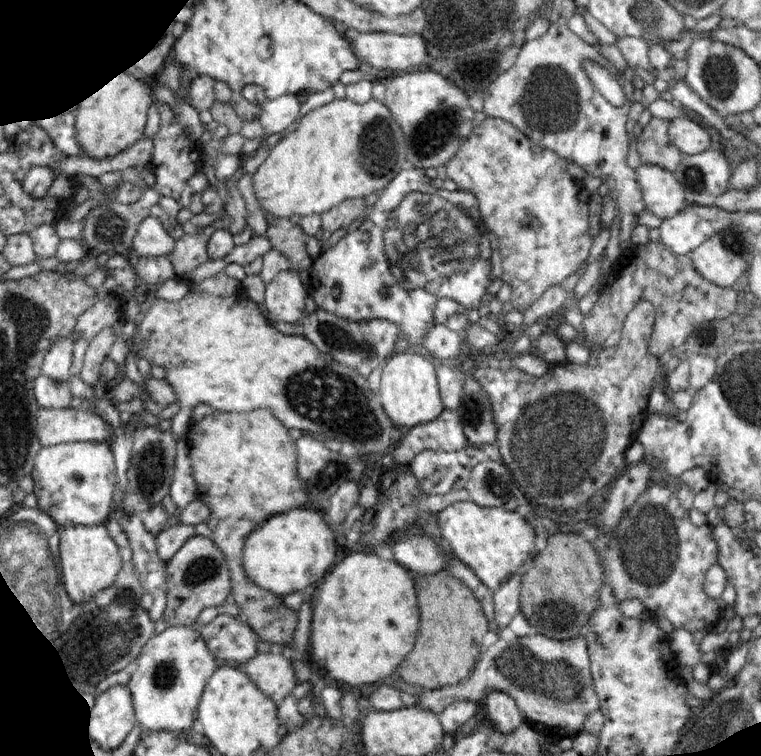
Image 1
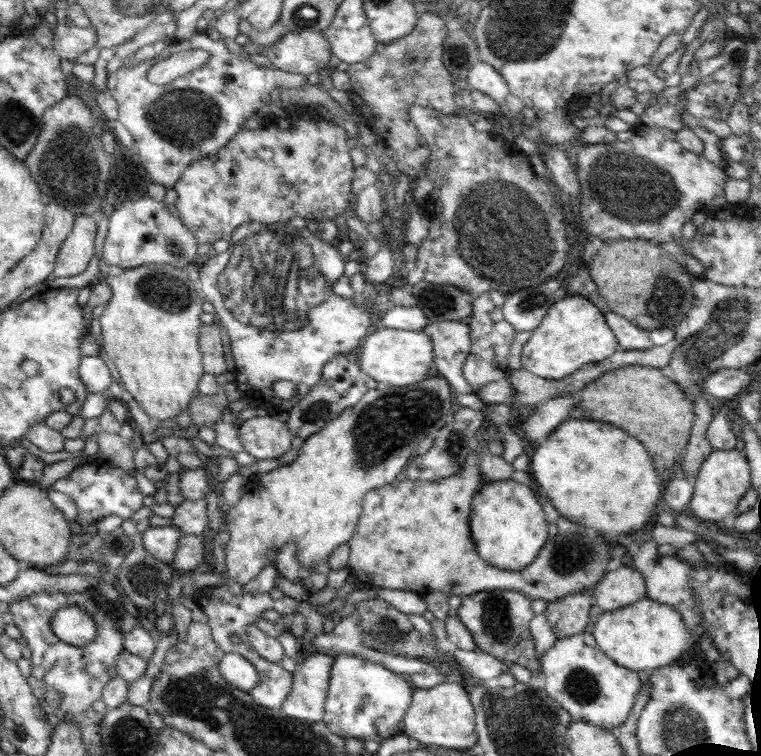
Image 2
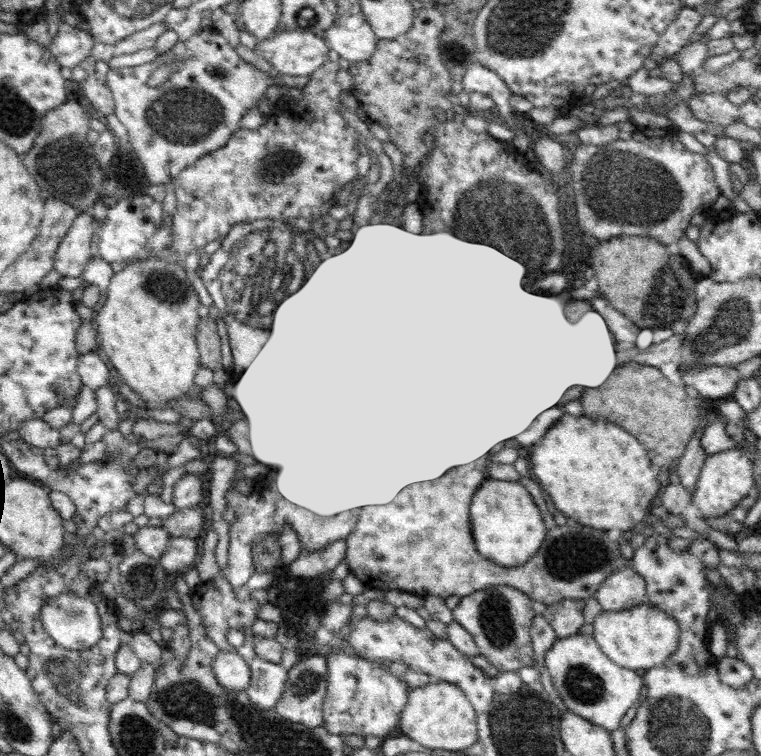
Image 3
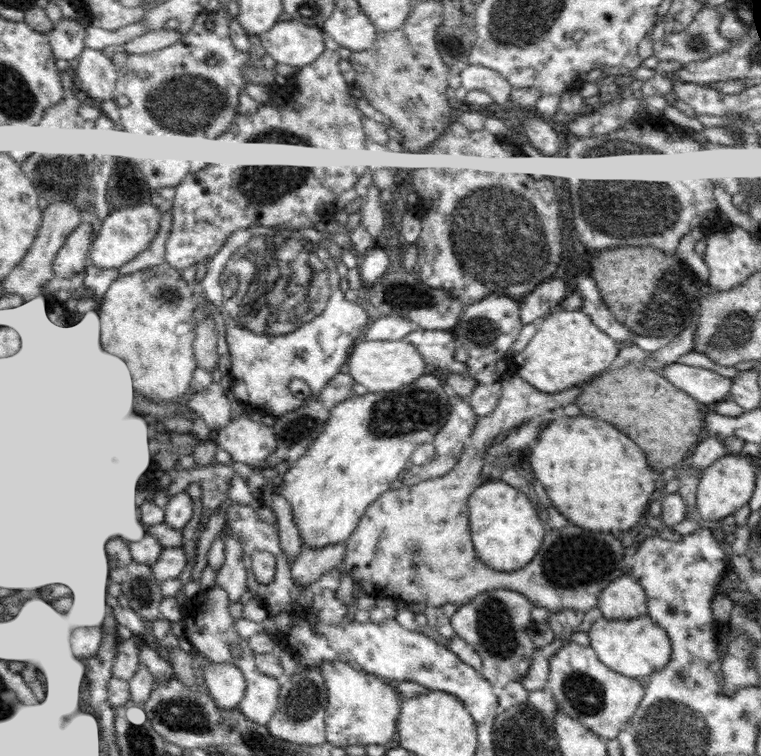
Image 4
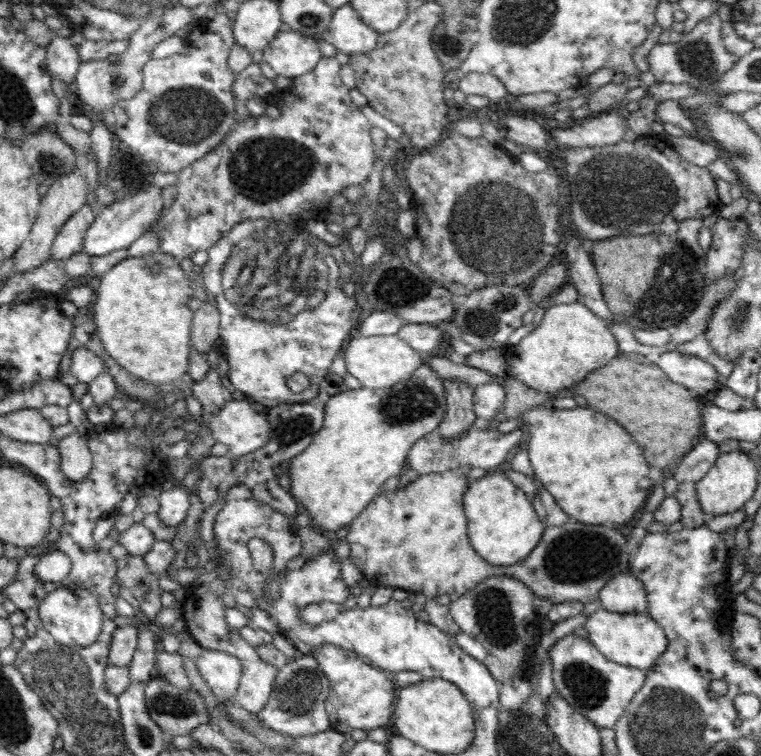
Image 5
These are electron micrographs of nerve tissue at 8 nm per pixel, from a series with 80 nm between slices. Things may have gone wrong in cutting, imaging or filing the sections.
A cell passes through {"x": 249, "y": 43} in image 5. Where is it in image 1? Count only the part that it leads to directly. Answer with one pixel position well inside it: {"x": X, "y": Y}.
{"x": 690, "y": 137}

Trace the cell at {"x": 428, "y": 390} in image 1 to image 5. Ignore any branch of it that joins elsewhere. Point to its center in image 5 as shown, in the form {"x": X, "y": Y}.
{"x": 379, "y": 362}

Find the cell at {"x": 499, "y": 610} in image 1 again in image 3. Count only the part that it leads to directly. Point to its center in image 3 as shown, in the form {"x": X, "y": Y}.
{"x": 628, "y": 335}

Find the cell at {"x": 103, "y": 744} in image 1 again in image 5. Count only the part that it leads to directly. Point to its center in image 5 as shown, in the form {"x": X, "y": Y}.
{"x": 580, "y": 738}

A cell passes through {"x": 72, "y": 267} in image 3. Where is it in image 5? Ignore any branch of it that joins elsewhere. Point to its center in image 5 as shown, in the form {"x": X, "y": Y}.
{"x": 70, "y": 240}

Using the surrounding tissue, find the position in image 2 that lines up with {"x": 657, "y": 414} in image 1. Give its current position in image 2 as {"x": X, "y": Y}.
{"x": 513, "y": 133}

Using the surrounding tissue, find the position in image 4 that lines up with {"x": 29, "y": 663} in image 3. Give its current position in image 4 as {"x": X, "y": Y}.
{"x": 29, "y": 671}

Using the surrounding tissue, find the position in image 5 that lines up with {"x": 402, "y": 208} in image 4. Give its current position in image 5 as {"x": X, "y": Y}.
{"x": 402, "y": 201}

